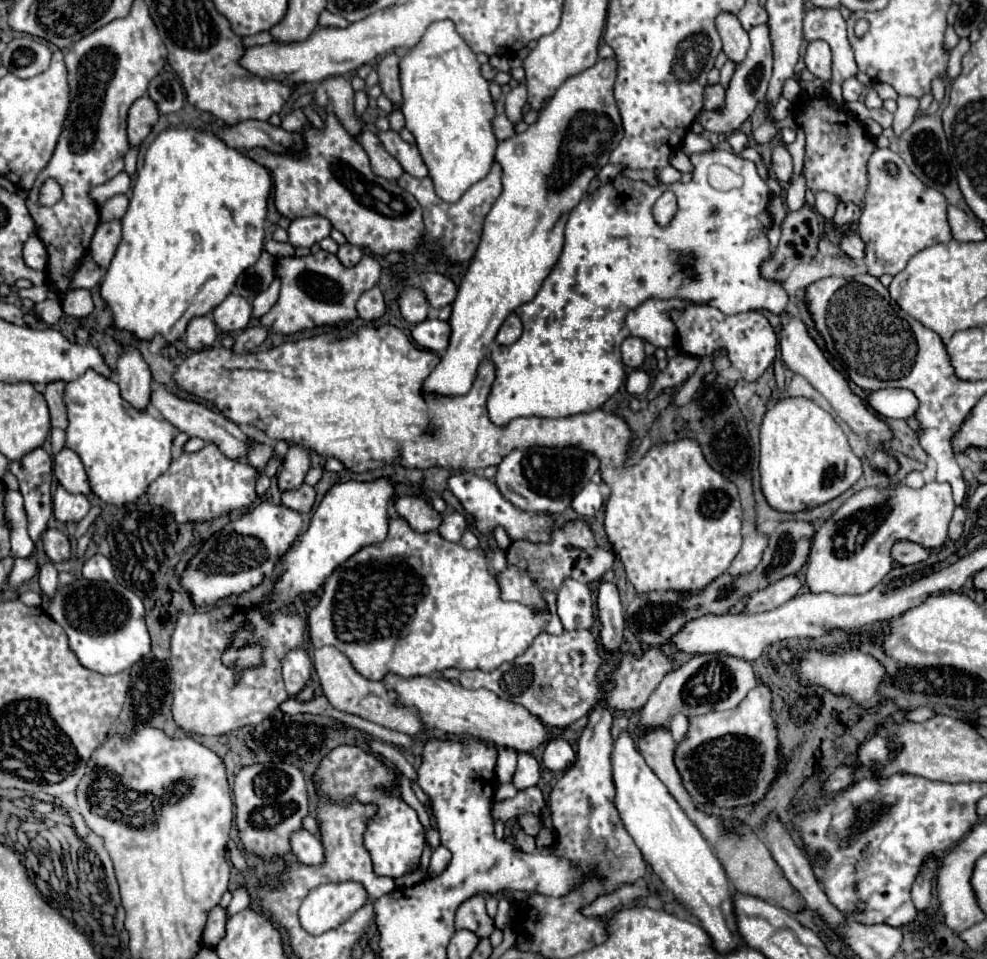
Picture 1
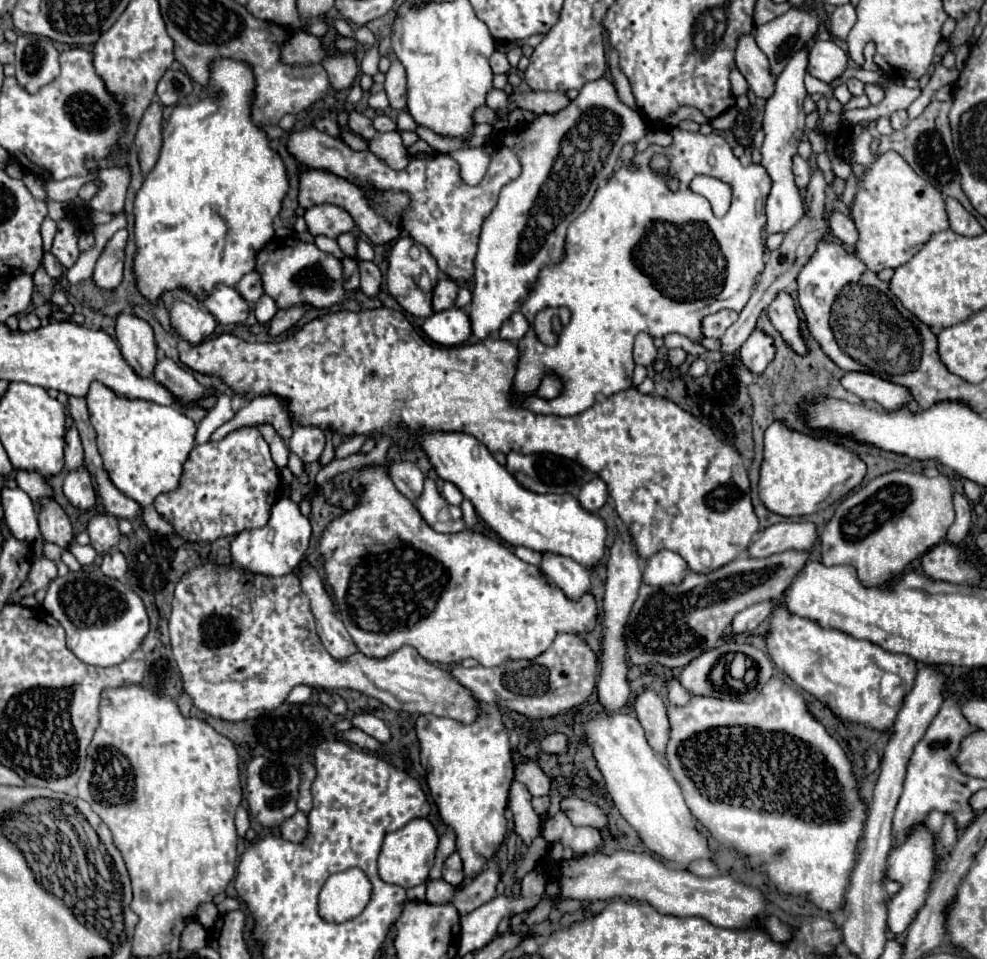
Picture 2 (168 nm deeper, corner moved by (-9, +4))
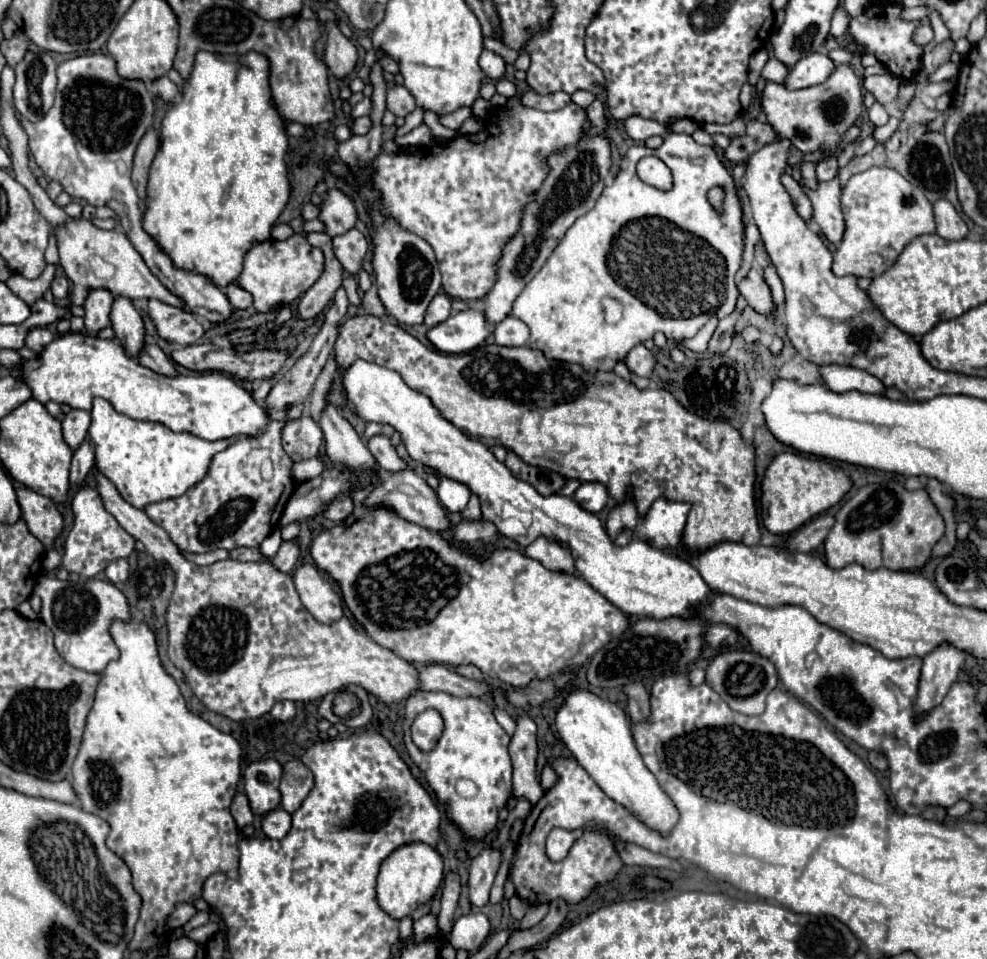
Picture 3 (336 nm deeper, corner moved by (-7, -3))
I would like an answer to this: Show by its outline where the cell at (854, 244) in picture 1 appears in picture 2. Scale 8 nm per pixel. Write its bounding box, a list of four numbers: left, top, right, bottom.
[828,211,858,245]

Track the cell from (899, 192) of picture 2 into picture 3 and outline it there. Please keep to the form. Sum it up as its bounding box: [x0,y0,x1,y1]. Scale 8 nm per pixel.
[832,166,936,276]

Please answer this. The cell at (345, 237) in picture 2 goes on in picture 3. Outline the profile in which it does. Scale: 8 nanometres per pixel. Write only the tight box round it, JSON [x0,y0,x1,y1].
[334,228,368,276]

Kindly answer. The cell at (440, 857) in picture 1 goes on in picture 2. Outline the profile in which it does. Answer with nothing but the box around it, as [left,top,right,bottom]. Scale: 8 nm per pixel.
[442,853,464,887]

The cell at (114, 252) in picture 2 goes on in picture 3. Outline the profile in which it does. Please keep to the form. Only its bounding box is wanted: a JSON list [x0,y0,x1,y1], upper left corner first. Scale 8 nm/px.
[84,288,114,334]

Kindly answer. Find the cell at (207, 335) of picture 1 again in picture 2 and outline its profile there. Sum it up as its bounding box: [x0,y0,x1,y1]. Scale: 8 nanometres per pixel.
[168,297,216,345]

